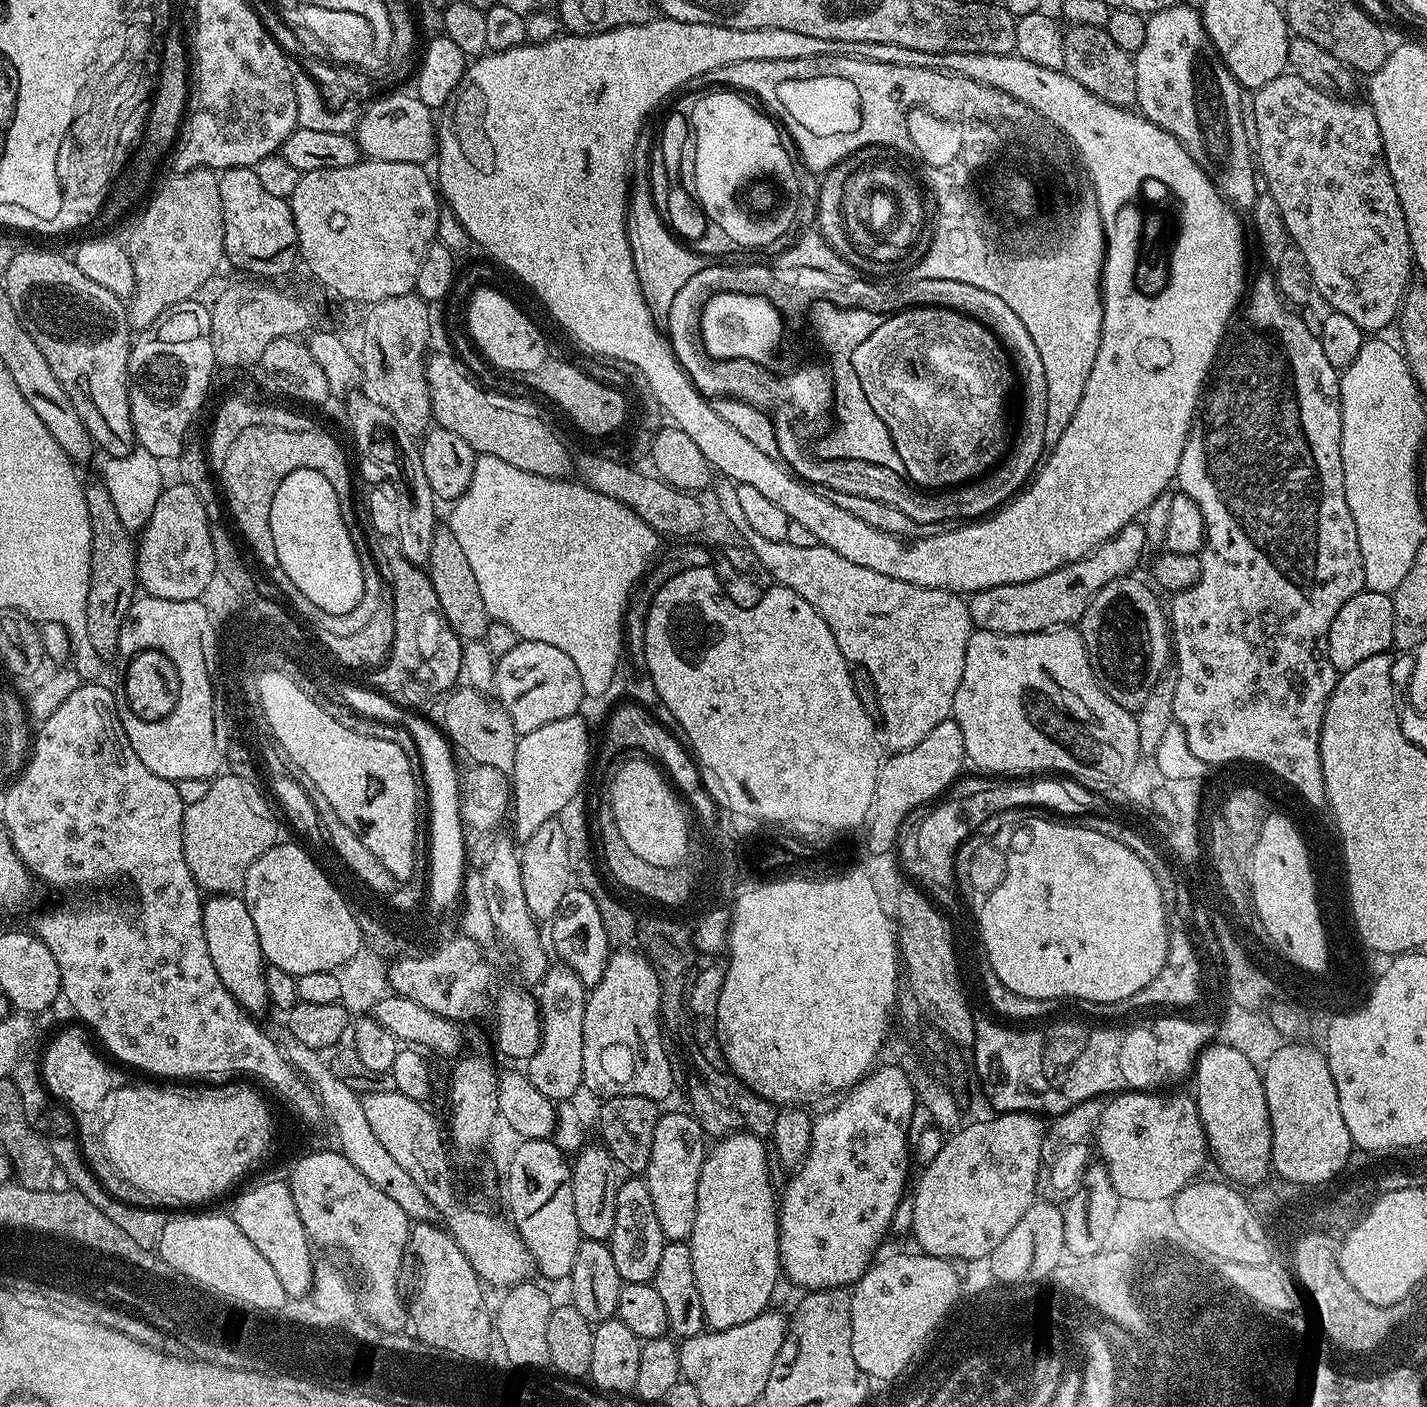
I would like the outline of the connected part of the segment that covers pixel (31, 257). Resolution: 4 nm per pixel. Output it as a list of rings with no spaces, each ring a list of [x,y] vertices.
[[[42,246],[37,253],[27,247],[17,251],[10,262],[10,270],[2,274],[2,286],[22,326],[26,326],[26,334],[34,338],[50,370],[54,370],[54,378],[62,382],[62,390],[66,390],[70,402],[74,402],[74,410],[78,410],[78,418],[82,418],[93,445],[109,457],[130,455],[137,447],[128,393],[128,359],[132,353],[134,332],[128,323],[125,301],[106,290],[106,286],[90,282],[90,278],[78,270],[71,255],[51,252],[48,246]]]

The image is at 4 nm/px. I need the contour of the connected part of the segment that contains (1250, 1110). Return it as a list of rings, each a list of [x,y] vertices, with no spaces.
[[[1213,1042],[1201,1052],[1196,1059],[1194,1081],[1196,1080],[1196,1111],[1204,1127],[1204,1139],[1210,1149],[1210,1156],[1216,1159],[1216,1164],[1225,1172],[1227,1179],[1233,1185],[1262,1185],[1270,1176],[1272,1168],[1272,1127],[1270,1114],[1266,1106],[1264,1093],[1264,1077],[1261,1069],[1250,1062],[1250,1058],[1227,1043]]]

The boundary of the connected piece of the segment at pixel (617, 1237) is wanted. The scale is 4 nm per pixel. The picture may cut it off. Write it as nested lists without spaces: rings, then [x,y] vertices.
[[[628,1178],[625,1184],[623,1181],[616,1189],[614,1230],[610,1237],[614,1266],[618,1266],[621,1281],[624,1284],[651,1284],[658,1274],[658,1261],[662,1258],[665,1243],[645,1181],[640,1178]]]

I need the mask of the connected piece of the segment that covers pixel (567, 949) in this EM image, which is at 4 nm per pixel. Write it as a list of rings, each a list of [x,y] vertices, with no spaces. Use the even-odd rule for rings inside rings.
[[[578,886],[569,888],[566,898],[562,898],[562,906],[558,906],[550,922],[550,928],[550,948],[555,955],[556,952],[560,955],[559,963],[572,970],[588,990],[595,988],[608,969],[610,955],[610,941],[602,922],[602,914],[598,914],[598,902],[594,902],[594,898],[590,898],[590,894]]]

